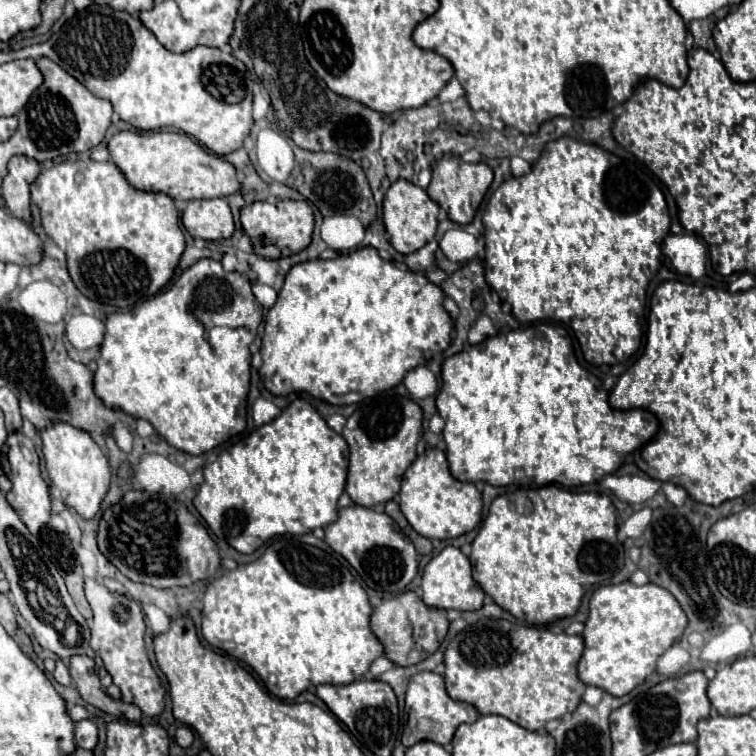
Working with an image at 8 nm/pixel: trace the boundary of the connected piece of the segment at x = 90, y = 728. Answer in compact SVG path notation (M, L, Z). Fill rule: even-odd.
M81 720L75 724L75 740L79 748L93 750L97 744L97 726L91 720Z

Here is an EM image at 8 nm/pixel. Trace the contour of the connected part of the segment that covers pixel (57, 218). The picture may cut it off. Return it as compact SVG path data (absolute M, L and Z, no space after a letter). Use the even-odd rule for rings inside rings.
M103 142L91 149L90 157L91 160L85 162L78 159L57 164L53 160L46 160L43 172L31 184L31 200L41 210L45 232L67 254L67 266L71 268L69 276L73 278L77 290L99 304L135 308L137 304L153 298L171 280L175 266L179 264L179 258L185 250L185 238L179 228L179 212L173 204L173 198L167 194L133 188L123 172L111 162L108 148L103 146Z

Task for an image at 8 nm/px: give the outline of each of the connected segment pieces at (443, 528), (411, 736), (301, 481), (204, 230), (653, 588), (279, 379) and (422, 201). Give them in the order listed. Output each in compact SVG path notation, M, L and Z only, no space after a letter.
M427 448L405 472L399 492L401 512L409 524L425 538L457 538L471 532L481 522L481 492L471 482L459 482L451 476L447 456L439 448Z
M429 670L419 672L409 680L405 704L409 706L407 726L403 730L403 746L405 748L409 748L409 746L413 746L417 742L423 742L423 740L431 740L431 742L447 746L453 740L453 734L455 734L459 724L475 722L479 718L479 712L477 712L477 708L473 704L451 700L447 690L445 690L443 676L439 676L435 672L429 672Z
M293 400L281 412L281 416L257 428L245 442L223 450L213 464L203 468L205 482L201 484L193 504L217 538L225 538L225 542L229 542L237 552L251 554L271 536L307 534L319 526L335 522L337 500L343 494L347 482L347 458L349 446L345 438L331 430L309 402Z
M225 198L191 200L183 210L181 222L193 238L203 240L231 238L235 230L233 214Z
M627 580L599 586L589 600L589 616L583 632L585 652L577 666L579 678L613 696L625 696L655 672L657 658L681 640L685 628L687 616L679 602L669 590L657 584L635 586Z
M359 248L353 252L341 254L339 258L333 258L333 260L307 260L307 262L295 264L289 270L289 274L285 276L285 284L279 292L275 306L265 316L265 330L263 330L263 338L261 338L263 366L259 370L263 384L275 396L287 396L293 392L307 392L313 398L321 398L329 404L353 404L353 402L361 402L365 398L371 398L379 392L391 390L403 382L407 370L413 370L415 366L427 364L433 358L433 354L439 354L439 352L449 348L451 332L453 332L453 320L451 320L449 312L443 308L443 300L445 300L445 294L437 284L429 282L419 272L401 270L393 262L383 260L375 248Z
M397 180L395 184L391 184L391 188L385 194L383 200L385 230L389 232L391 246L401 254L415 252L435 238L437 216L439 216L439 204L433 202L421 186L415 186L407 180Z

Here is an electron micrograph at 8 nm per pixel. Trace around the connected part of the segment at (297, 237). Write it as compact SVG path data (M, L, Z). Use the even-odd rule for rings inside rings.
M277 200L277 202L253 202L241 210L241 224L253 242L255 254L263 258L285 258L305 250L311 244L315 218L305 200Z

